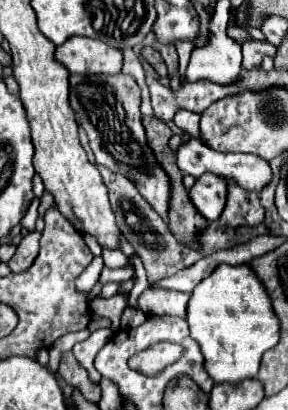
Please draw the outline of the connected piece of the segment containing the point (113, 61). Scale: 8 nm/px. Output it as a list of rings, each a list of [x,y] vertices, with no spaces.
[[[76,35],[56,47],[56,61],[60,61],[70,73],[118,73],[122,69],[122,51],[108,47],[100,39]]]

